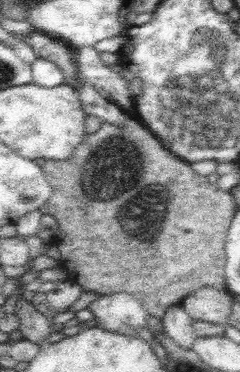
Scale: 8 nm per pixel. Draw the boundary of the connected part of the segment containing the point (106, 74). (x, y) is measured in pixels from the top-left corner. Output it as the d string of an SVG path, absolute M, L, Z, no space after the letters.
M81 46L78 49L78 71L80 78L85 79L88 85L92 85L98 91L103 89L109 91L109 100L124 113L129 113L138 118L135 110L135 100L124 78L105 66L101 61L100 53L94 46Z

